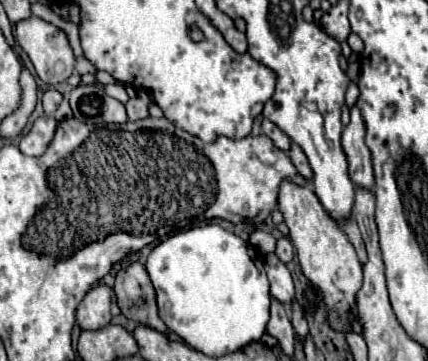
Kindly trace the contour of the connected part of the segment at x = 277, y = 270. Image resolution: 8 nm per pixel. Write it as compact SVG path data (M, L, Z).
M266 254L266 274L270 280L270 296L278 298L278 302L290 306L294 300L294 284L292 276L284 262L276 254Z

